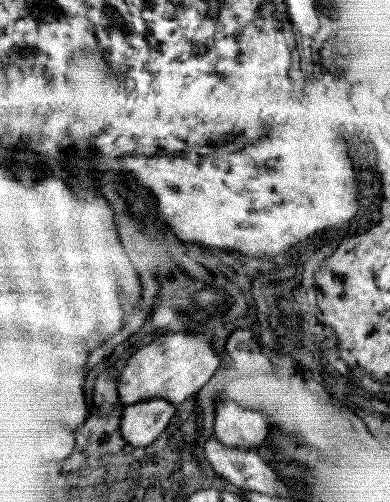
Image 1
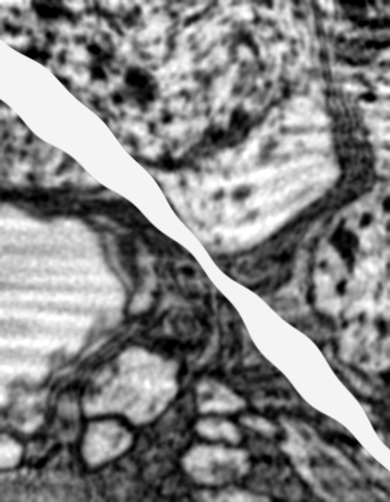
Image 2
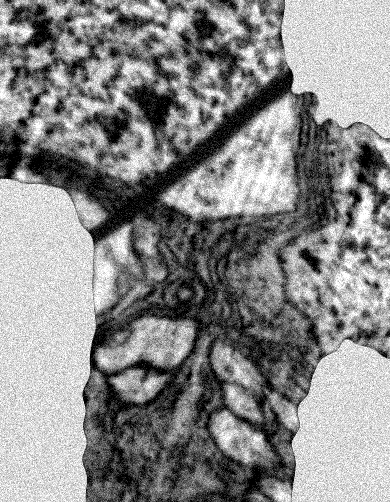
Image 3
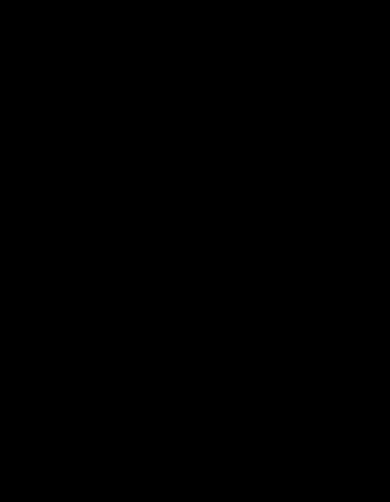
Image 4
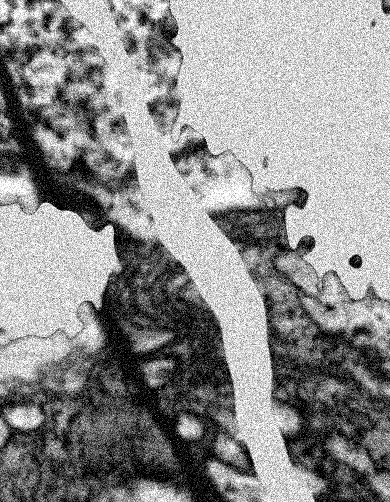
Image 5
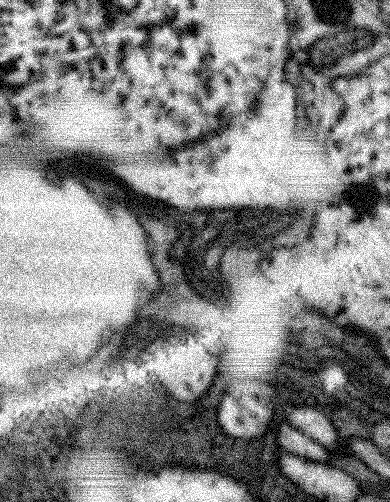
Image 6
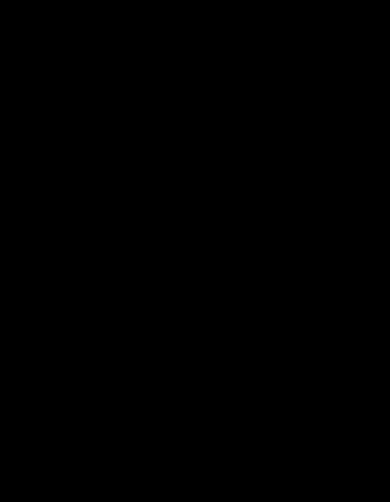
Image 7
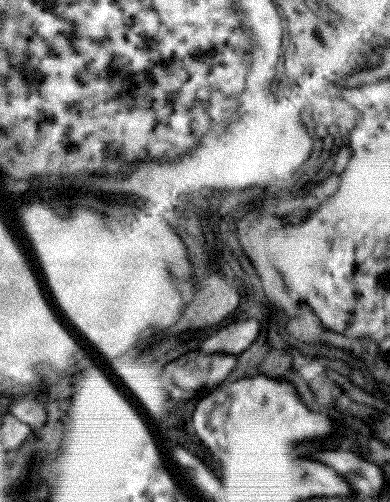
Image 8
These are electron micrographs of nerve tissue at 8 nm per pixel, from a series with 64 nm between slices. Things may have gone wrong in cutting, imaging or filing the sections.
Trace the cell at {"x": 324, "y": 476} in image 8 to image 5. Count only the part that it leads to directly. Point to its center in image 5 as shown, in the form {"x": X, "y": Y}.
{"x": 230, "y": 451}

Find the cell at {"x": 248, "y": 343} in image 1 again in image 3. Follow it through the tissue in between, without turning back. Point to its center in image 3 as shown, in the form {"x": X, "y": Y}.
{"x": 228, "y": 363}

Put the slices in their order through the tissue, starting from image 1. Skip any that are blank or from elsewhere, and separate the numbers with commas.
1, 2, 3, 5, 6, 8

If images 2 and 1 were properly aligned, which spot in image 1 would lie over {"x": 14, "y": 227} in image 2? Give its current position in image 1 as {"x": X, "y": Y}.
{"x": 41, "y": 203}

